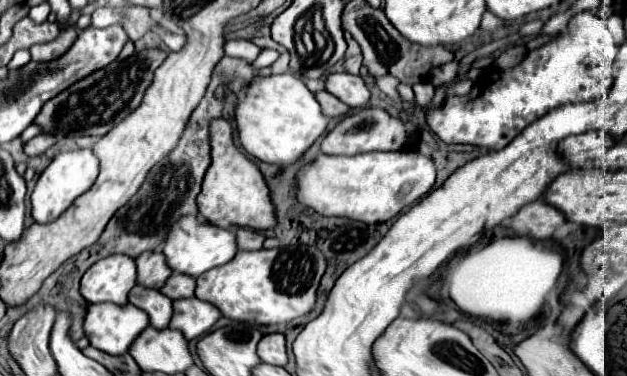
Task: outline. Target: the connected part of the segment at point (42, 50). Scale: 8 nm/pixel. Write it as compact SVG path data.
M66 28L60 32L60 36L48 44L38 44L32 46L32 60L34 62L46 62L46 60L56 60L58 56L62 56L66 50L70 50L70 44L76 40L76 30L74 28Z

